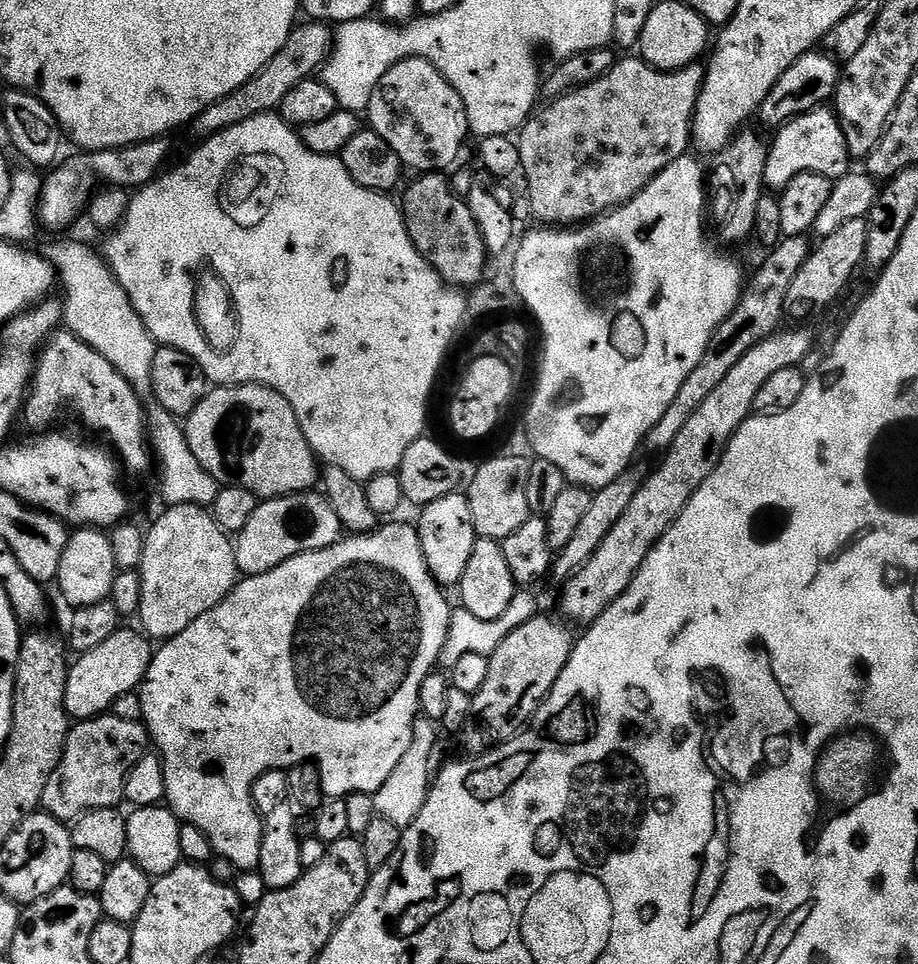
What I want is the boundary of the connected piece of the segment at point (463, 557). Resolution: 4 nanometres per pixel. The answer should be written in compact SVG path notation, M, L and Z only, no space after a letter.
M457 490L446 494L446 498L438 498L438 502L423 505L419 512L418 531L426 566L441 588L455 589L462 582L462 574L466 574L470 554L474 554L474 546L478 539L468 497L463 491Z

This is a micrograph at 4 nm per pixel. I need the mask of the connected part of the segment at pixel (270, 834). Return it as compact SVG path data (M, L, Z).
M276 769L260 776L252 788L252 800L255 801L261 817L268 821L264 826L258 871L261 878L264 879L265 889L273 892L286 890L290 886L294 886L294 882L298 882L298 878L306 871L304 856L300 853L300 836L296 833L295 826L292 824L271 824L271 820L290 820L294 816L289 775L281 769Z

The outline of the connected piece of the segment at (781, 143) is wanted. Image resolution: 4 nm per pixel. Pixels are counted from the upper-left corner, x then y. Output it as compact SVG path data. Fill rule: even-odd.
M831 107L815 108L801 116L795 116L789 124L775 133L768 144L764 183L773 193L783 192L798 174L822 174L832 181L840 180L850 171L850 157L846 138L842 134L840 119Z

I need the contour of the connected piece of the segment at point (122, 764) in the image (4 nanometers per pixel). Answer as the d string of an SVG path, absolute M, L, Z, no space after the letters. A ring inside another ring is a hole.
M111 714L73 723L64 753L46 782L43 811L61 822L72 822L95 808L115 808L124 800L128 771L146 754L150 737L141 721L126 722Z

